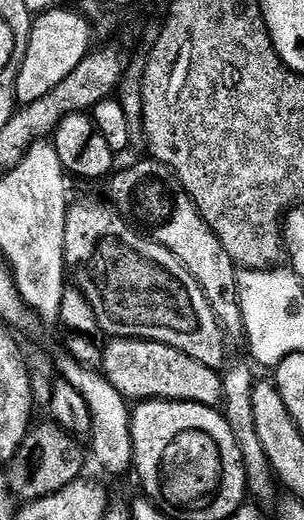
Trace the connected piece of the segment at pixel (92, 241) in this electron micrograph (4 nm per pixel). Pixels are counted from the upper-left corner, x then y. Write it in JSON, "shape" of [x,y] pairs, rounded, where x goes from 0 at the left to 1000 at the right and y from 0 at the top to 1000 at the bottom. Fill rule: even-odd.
{"shape":[[[329,388],[227,394],[224,419],[214,425],[211,510],[230,521],[234,533],[237,527],[250,533],[250,550],[289,579],[289,588],[316,610],[319,631],[336,640],[359,642],[352,648],[368,654],[418,650],[553,665],[586,681],[609,681],[648,704],[730,704],[743,692],[743,654],[724,621],[688,592],[678,569],[658,560],[632,525],[543,473],[526,473],[497,456],[451,446],[428,433],[424,421],[365,394],[355,396],[339,396]]]}

